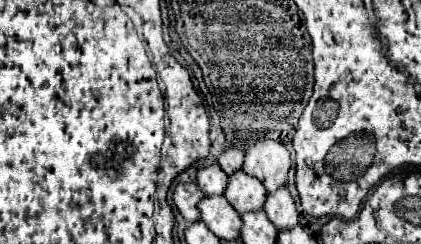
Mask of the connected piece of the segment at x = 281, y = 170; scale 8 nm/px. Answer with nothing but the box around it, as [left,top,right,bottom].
[244,139,290,193]

